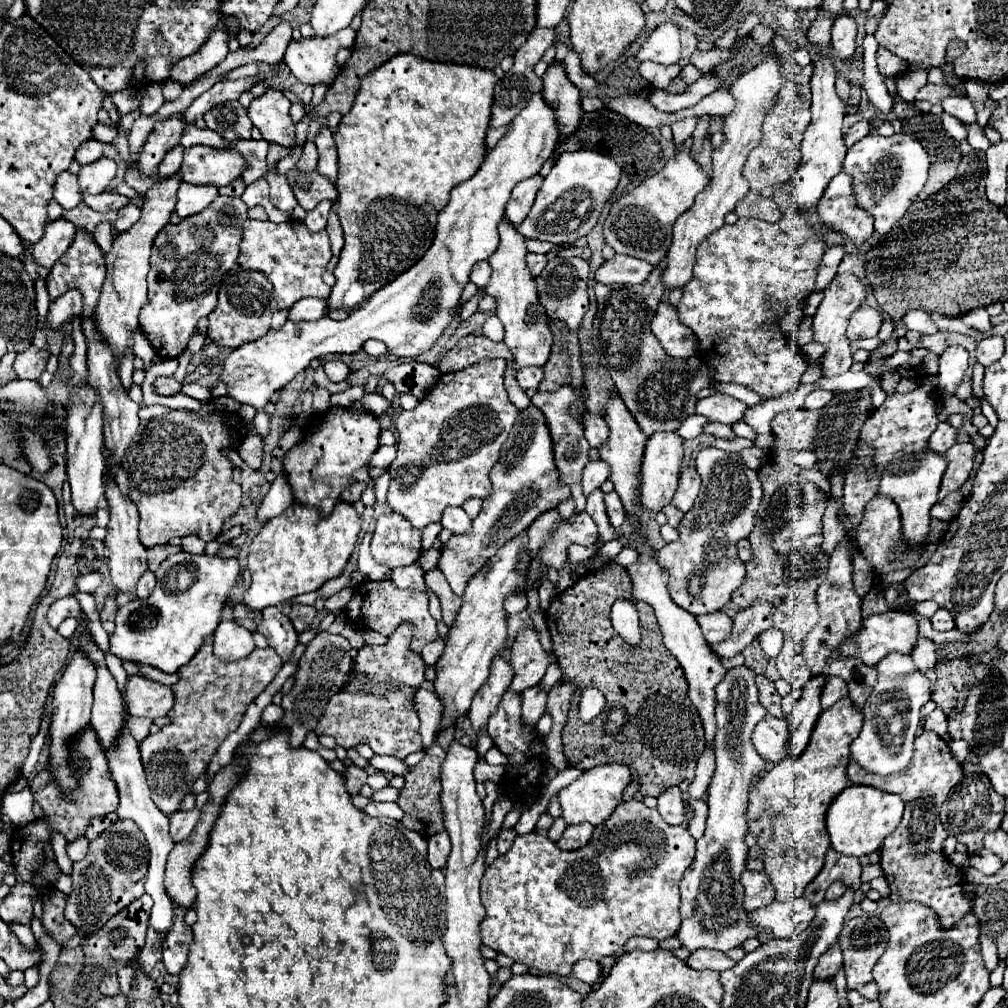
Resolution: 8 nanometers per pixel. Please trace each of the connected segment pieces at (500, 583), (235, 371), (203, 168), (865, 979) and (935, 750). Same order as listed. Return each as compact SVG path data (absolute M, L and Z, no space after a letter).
M520 533L516 539L510 539L486 565L472 583L468 583L462 595L462 607L456 621L450 625L450 633L444 639L446 647L442 657L436 663L434 695L442 701L444 713L438 735L452 727L460 715L468 713L470 701L476 691L486 683L490 673L490 663L496 655L502 653L506 641L506 611L502 607L504 597L512 595L520 583L524 583L524 571L528 567L528 555L522 551L522 545L528 541L526 533Z
M536 93L510 123L506 137L486 155L476 175L452 189L450 203L438 215L434 243L416 267L410 267L404 275L388 283L388 287L376 291L376 295L362 303L360 309L354 309L344 321L334 321L328 315L318 321L296 323L288 319L280 329L270 329L262 339L234 349L224 363L220 379L228 385L230 397L254 409L264 409L270 395L288 385L312 359L358 353L368 339L384 341L396 357L416 357L428 351L454 319L452 309L460 303L460 293L470 281L472 265L488 259L496 251L498 223L504 219L504 207L514 185L542 169L554 153L556 141L556 113L544 103L542 93Z
M190 147L184 151L182 179L194 185L224 187L242 177L244 157L232 147Z
M856 917L856 919L850 919L844 925L842 933L840 933L840 947L842 947L842 955L844 955L844 969L846 969L848 989L858 991L866 999L878 999L876 983L872 979L872 967L878 963L880 955L888 947L888 929L886 929L884 921L880 917L870 917L870 919Z
M924 731L914 741L914 757L904 771L886 777L872 775L850 759L846 775L852 783L872 785L876 789L896 793L906 803L900 825L884 839L880 851L880 867L890 885L890 901L912 899L932 907L938 913L942 929L954 927L964 915L972 913L974 901L964 889L960 889L960 885L966 881L966 875L944 855L944 839L948 833L940 823L940 805L946 801L952 787L964 779L962 765L952 757L948 743L936 733Z

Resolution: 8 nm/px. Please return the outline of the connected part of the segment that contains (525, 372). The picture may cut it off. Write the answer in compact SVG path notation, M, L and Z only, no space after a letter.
M520 367L518 369L518 383L524 389L536 389L542 379L542 369L540 367Z

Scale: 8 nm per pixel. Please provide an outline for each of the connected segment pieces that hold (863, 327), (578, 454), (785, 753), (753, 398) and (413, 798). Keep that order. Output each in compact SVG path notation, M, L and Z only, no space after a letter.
M868 305L860 307L860 311L856 311L856 315L852 315L852 319L848 323L848 339L858 341L858 339L876 337L882 321L884 319L878 309L872 309Z
M564 387L564 389L558 389L554 393L536 393L532 403L536 407L540 407L540 411L546 415L546 421L548 421L548 429L550 429L550 435L552 435L552 441L554 441L554 459L556 459L556 467L558 467L558 473L560 473L560 481L566 483L570 489L572 489L572 499L576 503L576 509L582 511L584 509L584 503L586 503L586 497L582 493L582 487L580 487L580 469L584 469L584 465L588 463L588 441L584 439L584 425L576 421L576 417L570 415L570 405L574 405L578 401L578 393L576 389L572 387Z
M766 715L754 729L754 747L768 763L780 763L790 757L790 725L788 719Z
M710 383L710 387L714 387L718 393L728 393L736 399L740 399L742 403L746 403L748 407L752 405L758 405L764 400L761 397L758 397L754 391L750 391L748 387L742 387L742 385L736 385L736 383Z
M438 735L432 743L432 747L424 749L424 759L410 767L408 773L404 775L404 787L400 789L400 797L396 799L396 803L400 805L400 809L404 811L402 817L402 825L410 831L420 833L422 837L432 837L436 833L444 831L444 821L442 821L442 807L440 807L440 763L444 761L446 751L440 747L438 743Z

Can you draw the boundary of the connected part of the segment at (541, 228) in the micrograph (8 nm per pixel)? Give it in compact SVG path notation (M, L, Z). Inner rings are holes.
M596 151L562 153L550 175L544 179L544 185L536 195L534 207L518 231L524 237L550 243L574 243L576 239L586 237L598 223L606 201L616 191L620 173L622 169L620 165L614 165L612 157L604 157Z

